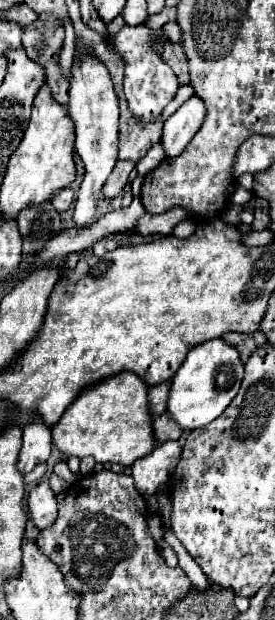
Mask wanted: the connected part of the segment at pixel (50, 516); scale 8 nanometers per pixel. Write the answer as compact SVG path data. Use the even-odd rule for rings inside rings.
M43 479L27 495L27 513L37 529L47 529L57 519L57 499L49 483Z

